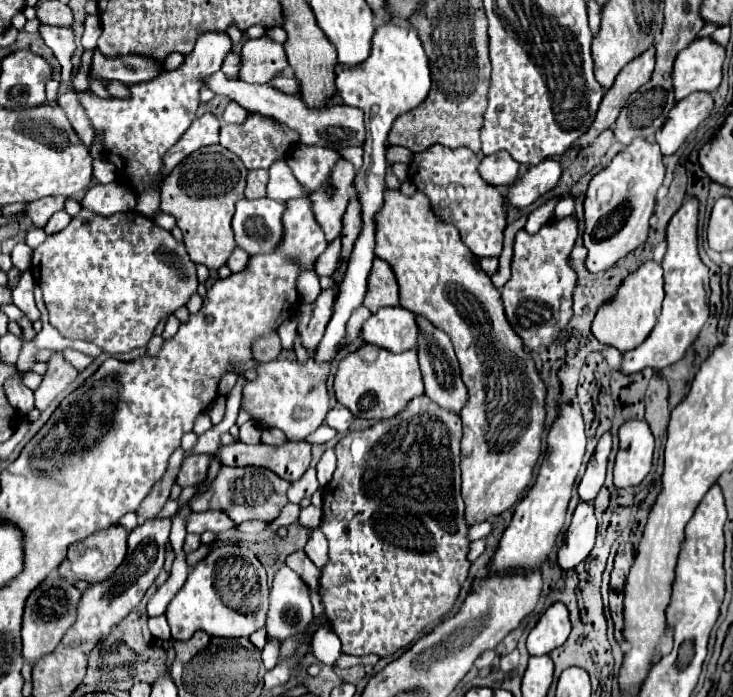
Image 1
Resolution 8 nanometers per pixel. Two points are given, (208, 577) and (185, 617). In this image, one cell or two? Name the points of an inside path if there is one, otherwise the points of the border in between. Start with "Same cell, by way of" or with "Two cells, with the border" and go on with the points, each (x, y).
Same cell, by way of (200, 597)

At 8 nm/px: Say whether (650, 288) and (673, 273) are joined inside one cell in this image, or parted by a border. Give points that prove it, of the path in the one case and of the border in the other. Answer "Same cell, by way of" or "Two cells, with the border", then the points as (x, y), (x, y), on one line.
Two cells, with the border (623, 354), (636, 349), (656, 326), (665, 297), (663, 267), (661, 263)

